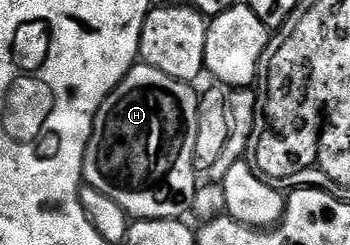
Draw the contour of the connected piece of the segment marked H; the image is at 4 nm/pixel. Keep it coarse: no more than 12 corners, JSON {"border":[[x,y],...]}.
{"border":[[137,63],[96,112],[87,187],[179,220],[200,97]]}

